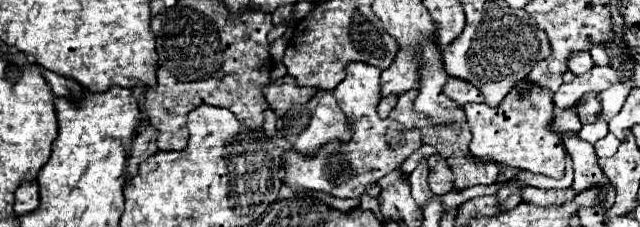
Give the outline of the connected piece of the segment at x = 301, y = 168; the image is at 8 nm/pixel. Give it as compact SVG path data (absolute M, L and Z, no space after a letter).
M350 63L346 67L344 81L334 89L338 105L350 119L350 141L328 143L322 151L318 151L318 155L314 155L314 159L306 159L306 155L298 155L294 149L284 153L284 183L294 193L316 191L332 197L362 197L370 183L376 183L382 175L388 175L394 167L400 167L418 147L422 147L422 135L418 129L402 131L398 123L378 117L378 103L382 99L380 73L382 71L374 65Z

